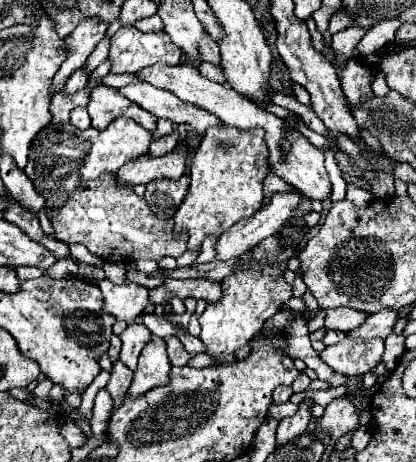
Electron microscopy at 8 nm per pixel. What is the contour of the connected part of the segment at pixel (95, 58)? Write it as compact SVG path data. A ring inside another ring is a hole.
M101 39L101 43L95 47L95 51L89 55L89 59L87 59L87 69L89 71L93 71L99 63L103 63L105 59L107 59L107 55L109 55L109 45L111 45L111 41L109 39Z

